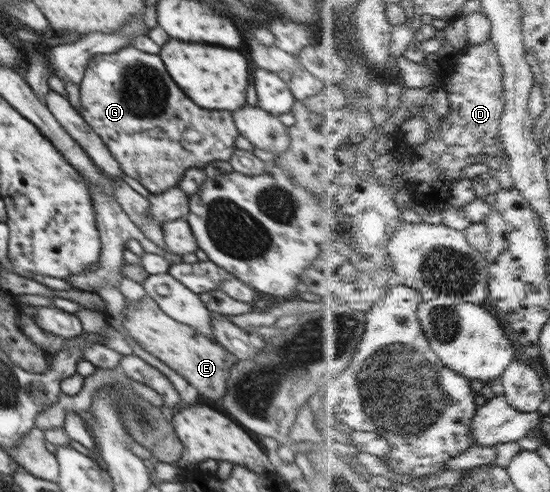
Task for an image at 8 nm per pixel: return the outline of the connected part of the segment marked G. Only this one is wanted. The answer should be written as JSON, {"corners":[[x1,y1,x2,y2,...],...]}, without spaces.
{"corners":[[132,45,119,50,112,54,97,54,90,62,85,70,85,75,79,84,81,97,81,112,79,113,87,124,102,138,102,141,107,145,110,153,115,157,115,160,120,164,122,172,129,175,131,178,138,180,150,194,159,194,169,190,172,186,176,186,183,178,186,170,190,168,205,169,209,162,213,160,226,160,231,158,236,146,236,138,240,135,231,111,226,110,203,110,199,106,195,106,181,90,179,86,171,80,171,76,167,74,161,58,157,54,147,54,141,50,137,50]]}

